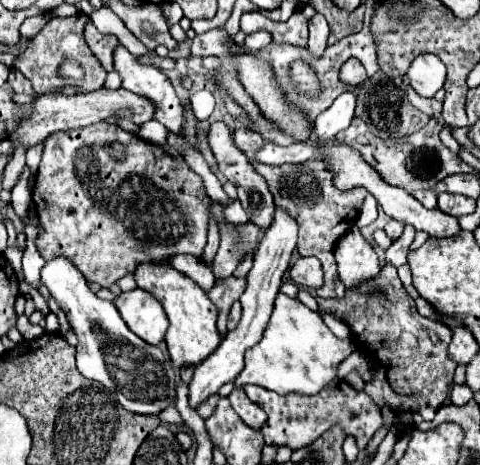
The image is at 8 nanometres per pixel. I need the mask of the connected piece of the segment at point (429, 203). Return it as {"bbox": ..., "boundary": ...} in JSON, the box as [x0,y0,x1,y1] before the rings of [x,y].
{"bbox":[413,189,437,209],"boundary":[[[427,189],[427,191],[413,191],[413,197],[419,203],[423,203],[427,209],[435,209],[437,207],[437,195],[431,189]]]}

